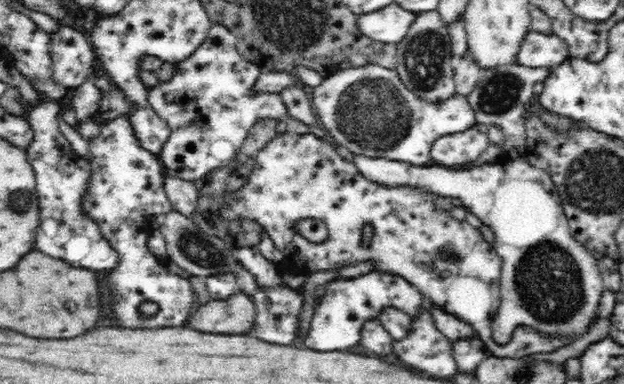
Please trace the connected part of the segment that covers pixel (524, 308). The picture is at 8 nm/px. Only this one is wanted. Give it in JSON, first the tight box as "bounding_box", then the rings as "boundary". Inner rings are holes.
{"bounding_box":[353,155,605,343],"boundary":[[[356,155],[353,163],[364,180],[372,181],[372,184],[380,185],[380,188],[422,188],[426,190],[424,193],[430,193],[436,199],[458,198],[466,211],[478,216],[482,224],[490,226],[495,236],[495,251],[501,260],[501,303],[492,323],[496,343],[508,343],[510,334],[518,328],[532,329],[532,332],[540,333],[540,336],[548,337],[548,340],[554,342],[566,342],[584,334],[594,318],[598,318],[598,302],[605,289],[603,275],[597,259],[572,236],[556,185],[546,171],[527,164],[523,157],[503,158],[497,162],[462,169],[438,164],[432,168],[420,168],[408,166],[406,162],[390,162],[384,158],[366,158],[362,155]]]}

